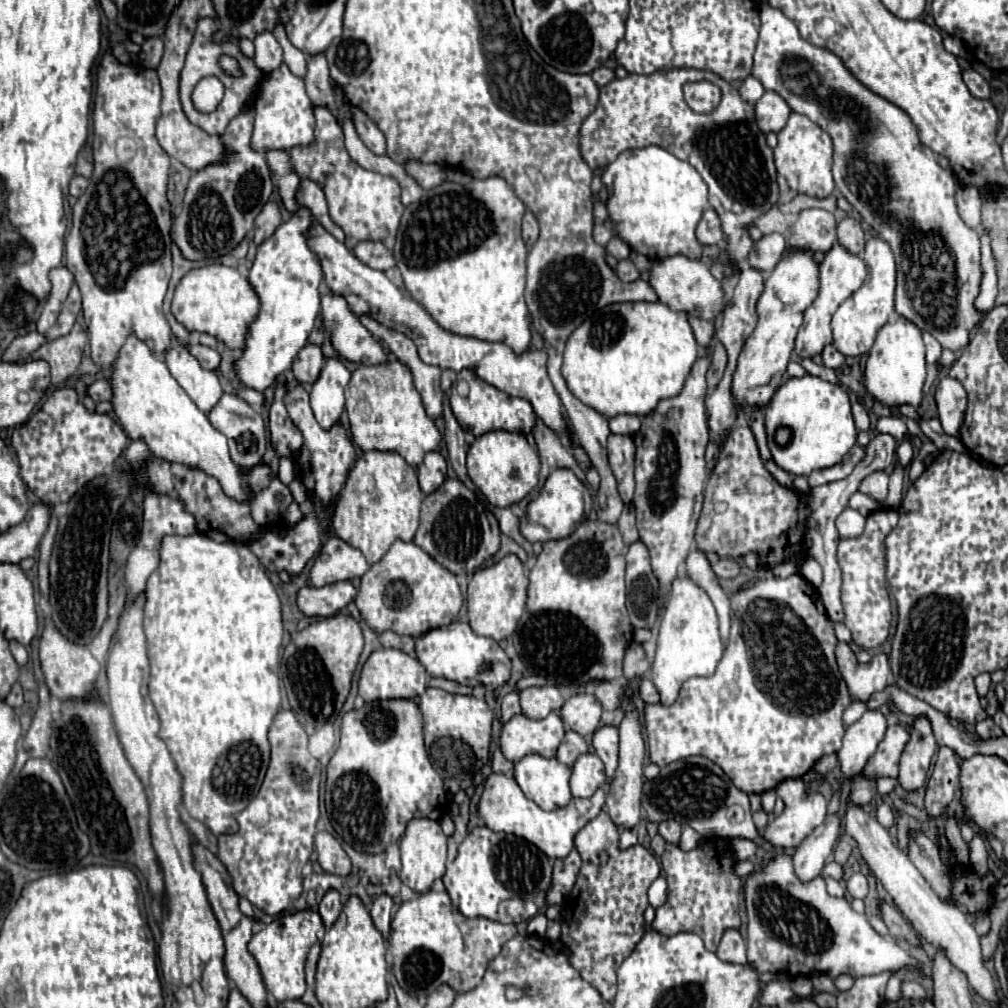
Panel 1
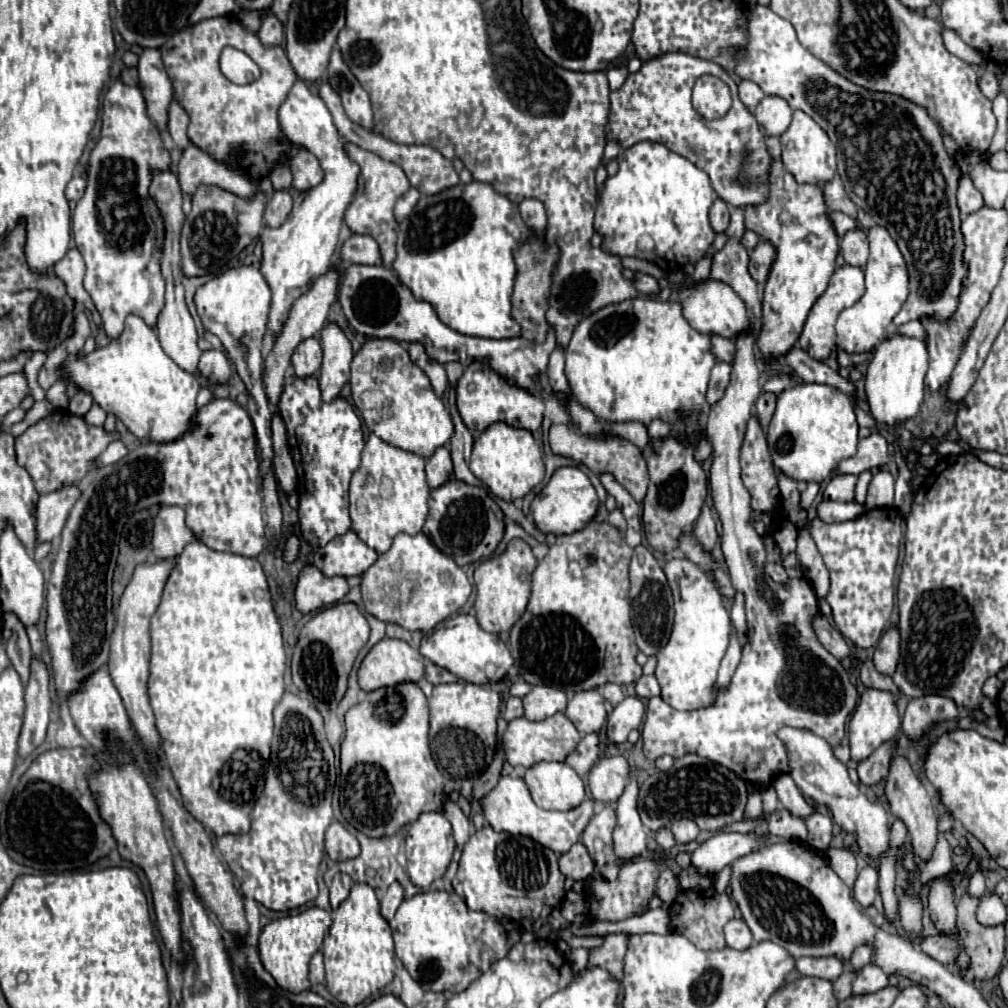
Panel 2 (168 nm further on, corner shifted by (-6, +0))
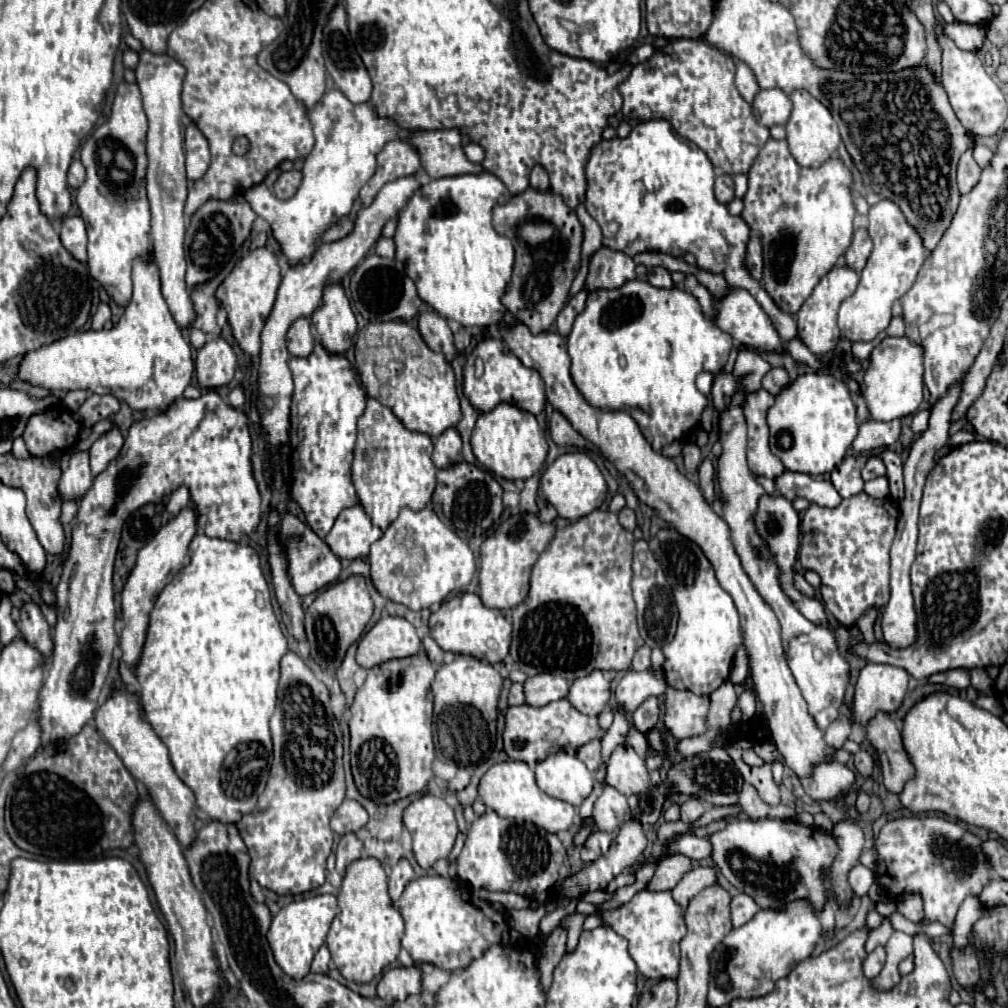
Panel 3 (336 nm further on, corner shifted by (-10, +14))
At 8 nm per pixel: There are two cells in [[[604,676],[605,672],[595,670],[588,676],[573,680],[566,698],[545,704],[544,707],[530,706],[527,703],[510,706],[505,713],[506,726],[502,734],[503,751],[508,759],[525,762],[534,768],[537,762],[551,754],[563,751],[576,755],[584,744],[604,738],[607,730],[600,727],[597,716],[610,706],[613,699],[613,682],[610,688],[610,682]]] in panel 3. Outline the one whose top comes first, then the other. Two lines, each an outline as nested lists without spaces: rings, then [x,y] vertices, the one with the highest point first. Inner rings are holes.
[[[595,670],[588,676],[573,680],[566,699],[575,705],[579,712],[587,716],[598,716],[602,710],[610,706],[613,699],[613,682],[610,688],[610,682],[604,676],[605,672]]]
[[[566,698],[555,700],[544,707],[530,706],[527,703],[513,705],[505,713],[505,728],[502,734],[503,751],[508,759],[525,762],[535,767],[537,762],[558,751],[576,755],[578,749],[595,739],[604,738],[607,730],[600,727],[597,716],[587,716],[579,712]]]

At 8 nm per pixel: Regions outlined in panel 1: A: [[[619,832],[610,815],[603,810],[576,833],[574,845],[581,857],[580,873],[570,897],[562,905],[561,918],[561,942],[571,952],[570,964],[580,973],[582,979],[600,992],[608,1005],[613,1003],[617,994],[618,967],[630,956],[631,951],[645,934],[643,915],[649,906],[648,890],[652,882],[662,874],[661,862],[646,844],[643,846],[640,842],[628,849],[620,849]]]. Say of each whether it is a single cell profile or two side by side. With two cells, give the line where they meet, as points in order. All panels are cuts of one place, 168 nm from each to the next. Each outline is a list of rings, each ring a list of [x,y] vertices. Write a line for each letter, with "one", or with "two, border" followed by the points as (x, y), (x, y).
A: one

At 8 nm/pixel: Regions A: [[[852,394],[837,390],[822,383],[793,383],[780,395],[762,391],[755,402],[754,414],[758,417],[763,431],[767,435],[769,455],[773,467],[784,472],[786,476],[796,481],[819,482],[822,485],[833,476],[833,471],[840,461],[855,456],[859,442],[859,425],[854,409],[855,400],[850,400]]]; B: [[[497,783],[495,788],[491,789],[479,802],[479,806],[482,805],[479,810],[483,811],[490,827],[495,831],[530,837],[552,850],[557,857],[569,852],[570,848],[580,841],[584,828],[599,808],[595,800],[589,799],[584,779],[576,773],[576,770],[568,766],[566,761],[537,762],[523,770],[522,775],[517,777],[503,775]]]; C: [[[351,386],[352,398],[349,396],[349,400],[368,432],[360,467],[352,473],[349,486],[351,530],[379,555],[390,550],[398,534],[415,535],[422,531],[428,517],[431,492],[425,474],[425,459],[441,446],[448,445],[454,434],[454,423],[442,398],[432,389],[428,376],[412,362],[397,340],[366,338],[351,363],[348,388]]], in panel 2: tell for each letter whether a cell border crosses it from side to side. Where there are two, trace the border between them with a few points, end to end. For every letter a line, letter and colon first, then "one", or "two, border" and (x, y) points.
A: two, border (777, 395), (776, 405), (766, 431)
B: two, border (522, 775), (531, 799), (544, 809), (570, 809), (575, 807), (587, 795)
C: two, border (368, 433), (374, 433), (396, 447), (417, 453), (425, 458)

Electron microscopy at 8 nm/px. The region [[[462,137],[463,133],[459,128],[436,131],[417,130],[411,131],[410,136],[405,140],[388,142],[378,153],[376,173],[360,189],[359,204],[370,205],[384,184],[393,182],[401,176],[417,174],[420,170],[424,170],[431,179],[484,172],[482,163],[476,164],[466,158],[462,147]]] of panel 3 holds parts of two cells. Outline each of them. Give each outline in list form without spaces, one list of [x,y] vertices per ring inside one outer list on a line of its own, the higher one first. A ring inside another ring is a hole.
[[[459,128],[450,130],[411,131],[407,141],[420,153],[422,170],[431,179],[461,174],[484,172],[482,163],[476,164],[466,158]]]
[[[407,139],[388,142],[378,153],[376,173],[360,189],[359,204],[370,205],[384,184],[393,182],[401,176],[417,174],[420,170],[420,153]]]

